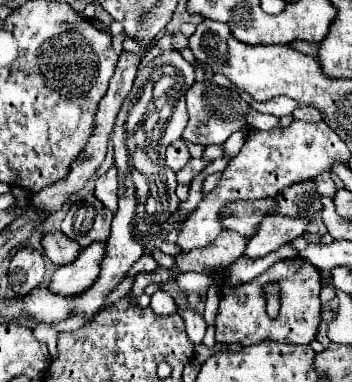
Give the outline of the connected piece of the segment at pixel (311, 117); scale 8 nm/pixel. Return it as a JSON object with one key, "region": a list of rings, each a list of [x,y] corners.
{"region":[[[299,105],[291,115],[293,115],[293,119],[299,119],[299,121],[309,121],[309,123],[321,121],[321,113],[311,105]]]}

